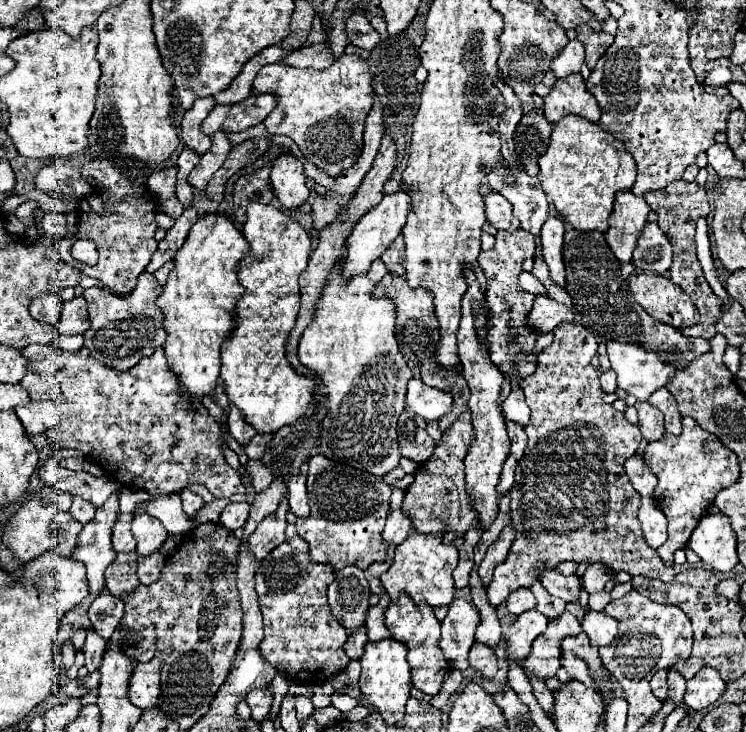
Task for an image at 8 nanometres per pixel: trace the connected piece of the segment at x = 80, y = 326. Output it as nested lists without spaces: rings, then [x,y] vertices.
[[[74,297],[70,301],[62,301],[62,315],[58,323],[60,335],[82,335],[88,329],[88,313],[86,301],[82,297]]]

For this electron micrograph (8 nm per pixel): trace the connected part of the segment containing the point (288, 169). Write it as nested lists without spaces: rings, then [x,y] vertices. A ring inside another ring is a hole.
[[[284,153],[280,155],[270,173],[270,183],[274,195],[280,199],[284,207],[300,207],[306,199],[310,189],[306,187],[306,175],[304,175],[304,165],[298,157]]]

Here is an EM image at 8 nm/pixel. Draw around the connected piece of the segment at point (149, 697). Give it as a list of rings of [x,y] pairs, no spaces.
[[[152,659],[148,663],[134,663],[130,685],[128,685],[128,699],[140,707],[150,709],[156,707],[160,697],[160,661]]]

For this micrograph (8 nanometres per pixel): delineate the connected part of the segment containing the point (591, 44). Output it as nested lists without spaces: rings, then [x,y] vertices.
[[[580,25],[576,27],[576,39],[586,47],[586,65],[590,69],[594,69],[596,61],[606,53],[606,49],[612,45],[614,37],[600,31],[596,33],[594,29],[590,29],[588,25]]]

